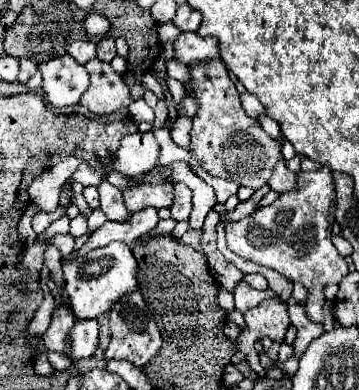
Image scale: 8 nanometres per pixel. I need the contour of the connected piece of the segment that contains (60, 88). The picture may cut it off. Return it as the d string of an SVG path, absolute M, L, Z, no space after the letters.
M65 54L41 64L39 70L43 74L43 92L51 106L61 108L79 104L89 86L89 74L83 64Z

